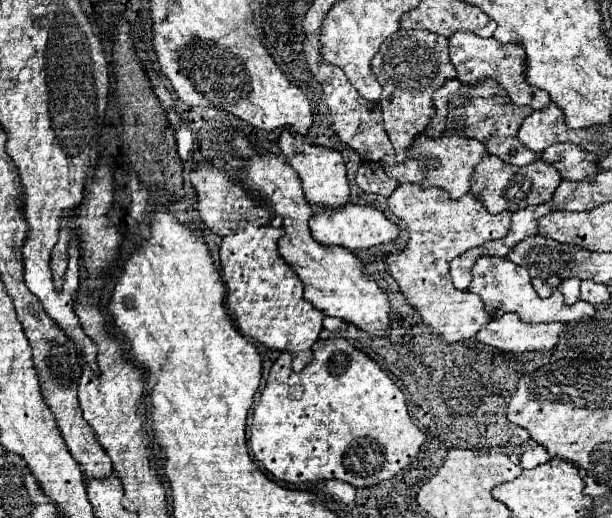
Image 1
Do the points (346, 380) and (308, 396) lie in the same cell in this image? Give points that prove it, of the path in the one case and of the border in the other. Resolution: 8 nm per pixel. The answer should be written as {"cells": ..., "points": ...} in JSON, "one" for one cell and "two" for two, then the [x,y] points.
{"cells":"one","points":[[349,387],[326,398]]}

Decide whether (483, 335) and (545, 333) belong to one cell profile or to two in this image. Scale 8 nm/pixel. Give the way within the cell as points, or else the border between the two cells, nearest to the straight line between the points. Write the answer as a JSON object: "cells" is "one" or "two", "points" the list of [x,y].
{"cells":"one","points":[[515,342]]}

